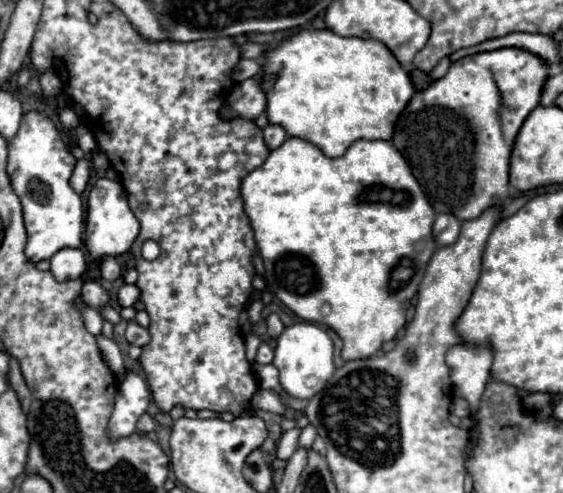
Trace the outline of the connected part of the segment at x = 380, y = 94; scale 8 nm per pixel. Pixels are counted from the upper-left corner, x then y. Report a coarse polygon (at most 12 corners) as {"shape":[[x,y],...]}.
{"shape":[[377,39],[265,53],[269,123],[341,157],[389,141],[415,91]]}

